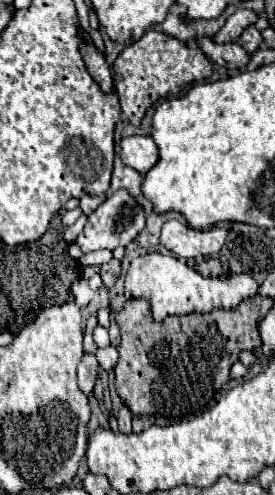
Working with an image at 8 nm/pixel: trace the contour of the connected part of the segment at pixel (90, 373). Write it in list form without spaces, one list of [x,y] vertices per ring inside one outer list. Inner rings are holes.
[[[85,354],[83,360],[79,362],[79,388],[81,392],[89,398],[93,394],[93,388],[95,388],[95,382],[97,382],[97,358],[93,354]]]

